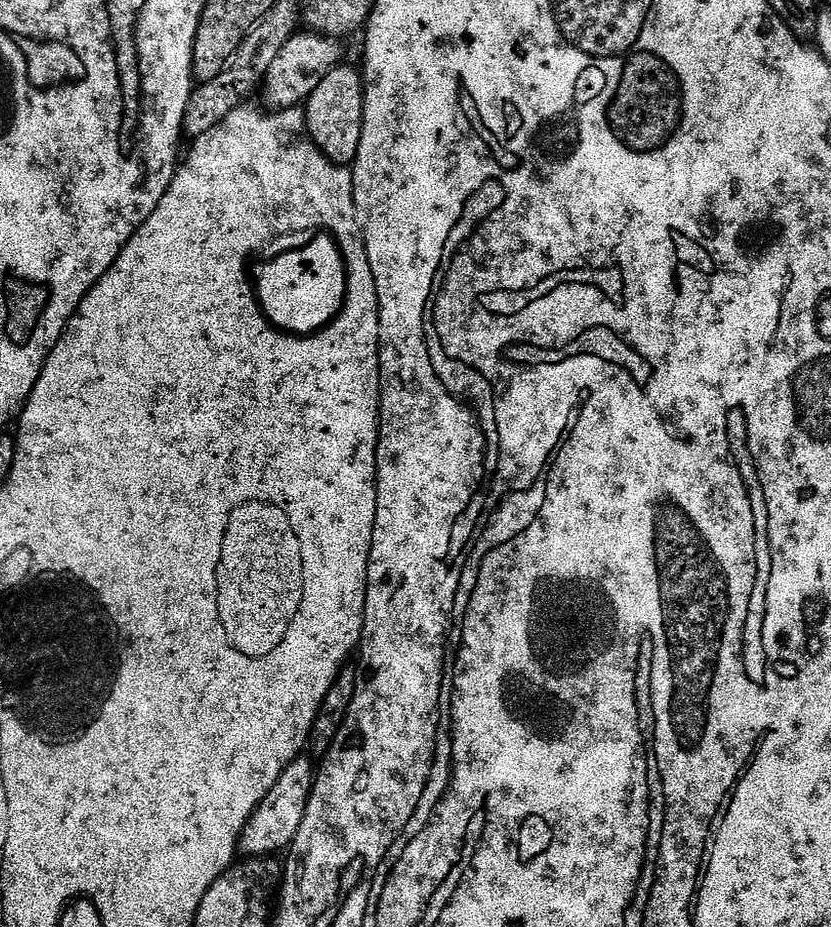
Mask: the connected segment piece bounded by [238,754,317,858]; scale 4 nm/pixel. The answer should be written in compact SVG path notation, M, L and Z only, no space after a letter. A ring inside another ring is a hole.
M301 754L282 770L278 782L262 798L262 802L254 810L254 814L248 819L248 825L240 836L239 855L244 858L261 858L271 852L280 852L291 849L294 838L298 834L298 826L302 824L302 818L306 818L306 806L310 802L312 784L316 781L317 769L307 760L307 755Z

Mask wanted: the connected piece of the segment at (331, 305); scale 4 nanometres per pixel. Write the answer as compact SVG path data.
M314 234L301 248L292 248L274 256L268 264L268 312L284 326L298 330L328 330L348 296L348 269L340 252L337 237L332 234Z

